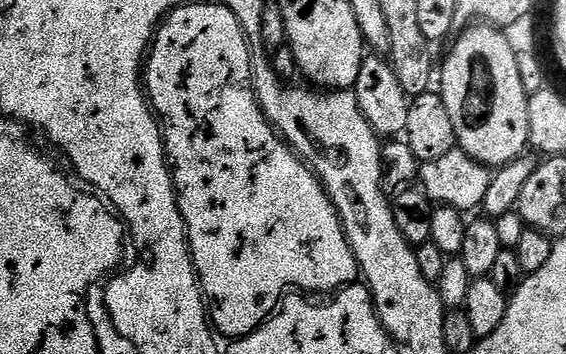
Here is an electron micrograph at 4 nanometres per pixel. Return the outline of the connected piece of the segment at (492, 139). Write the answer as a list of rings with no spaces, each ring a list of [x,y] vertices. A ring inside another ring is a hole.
[[[485,23],[475,24],[473,27],[465,30],[461,34],[462,37],[450,49],[450,54],[446,57],[446,62],[440,65],[440,92],[444,99],[444,107],[448,107],[448,115],[452,115],[452,127],[456,127],[456,135],[458,136],[457,148],[463,149],[464,152],[472,159],[476,159],[480,164],[487,167],[501,167],[507,165],[509,161],[514,161],[518,157],[523,156],[527,152],[530,144],[530,136],[528,135],[528,103],[530,98],[526,93],[520,79],[520,69],[517,67],[517,55],[515,46],[510,46],[510,41],[505,37],[503,30],[498,27],[491,27]]]

